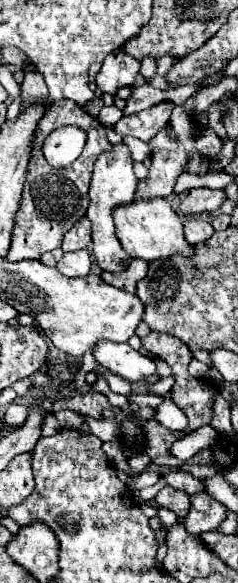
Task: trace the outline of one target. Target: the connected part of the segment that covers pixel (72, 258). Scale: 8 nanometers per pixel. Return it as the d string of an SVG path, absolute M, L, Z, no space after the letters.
M75 251L75 253L65 253L63 259L55 265L65 277L85 277L91 271L91 257L89 251Z

